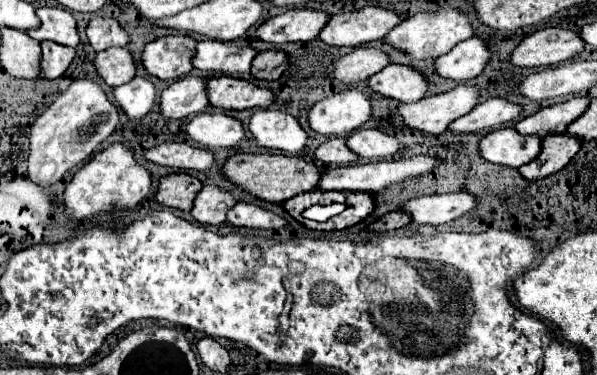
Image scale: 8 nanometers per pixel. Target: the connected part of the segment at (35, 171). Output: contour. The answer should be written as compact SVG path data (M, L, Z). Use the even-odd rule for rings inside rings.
M77 78L67 88L67 92L55 98L55 102L37 118L31 128L29 178L39 186L59 182L67 170L85 162L93 154L93 150L115 132L117 124L119 110L107 100L103 88L89 78Z

